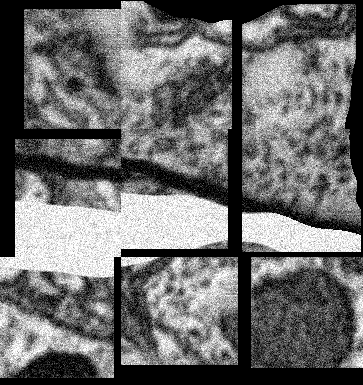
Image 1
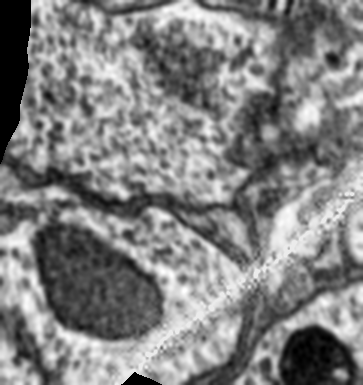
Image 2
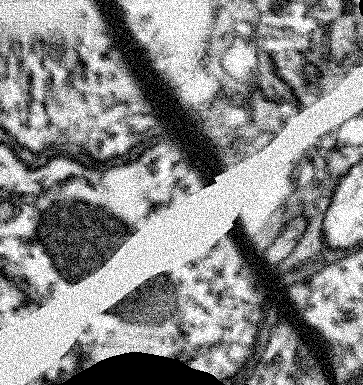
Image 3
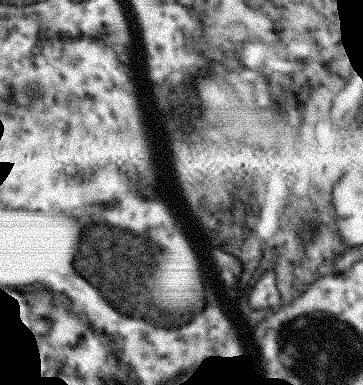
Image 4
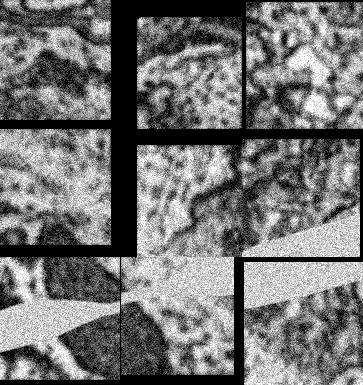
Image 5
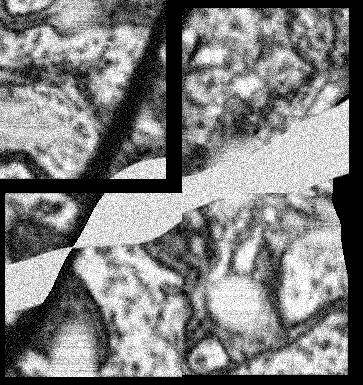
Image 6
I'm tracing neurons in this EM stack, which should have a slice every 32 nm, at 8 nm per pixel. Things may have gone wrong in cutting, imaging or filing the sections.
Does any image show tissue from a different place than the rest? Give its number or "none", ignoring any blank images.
none

